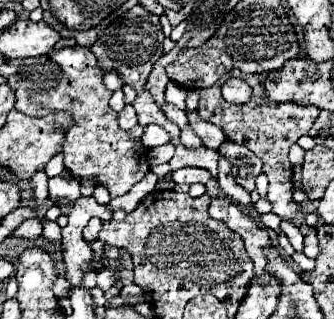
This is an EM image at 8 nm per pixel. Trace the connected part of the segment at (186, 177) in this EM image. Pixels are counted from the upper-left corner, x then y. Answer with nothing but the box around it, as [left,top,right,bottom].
[171,167,211,185]

